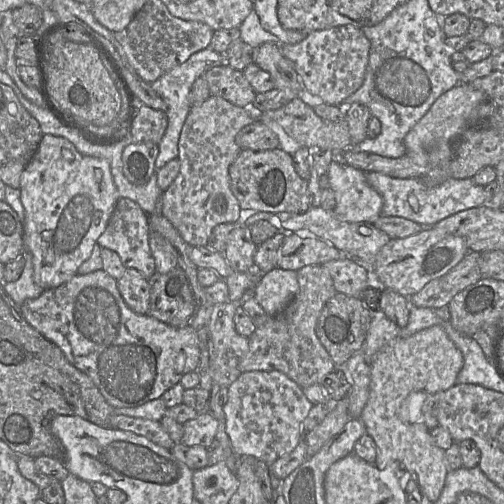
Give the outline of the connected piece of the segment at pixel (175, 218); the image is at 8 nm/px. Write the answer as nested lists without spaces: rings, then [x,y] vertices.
[[[211,95],[202,104],[191,106],[178,143],[180,170],[172,184],[163,192],[157,212],[168,219],[190,246],[206,246],[215,226],[238,222],[241,207],[230,188],[229,167],[242,150],[236,143],[237,134],[257,116],[251,109],[236,106],[219,96]]]

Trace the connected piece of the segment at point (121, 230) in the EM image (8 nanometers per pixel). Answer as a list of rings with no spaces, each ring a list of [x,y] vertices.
[[[118,198],[105,230],[97,239],[102,248],[115,251],[126,268],[134,268],[149,279],[155,272],[155,261],[149,245],[149,215],[129,198]]]

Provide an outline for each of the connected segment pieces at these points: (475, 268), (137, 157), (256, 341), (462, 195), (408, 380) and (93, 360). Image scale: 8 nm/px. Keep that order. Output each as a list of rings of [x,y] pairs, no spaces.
[[[468,251],[464,258],[446,275],[441,277],[443,287],[454,293],[478,282],[482,276],[480,271],[481,253]]]
[[[151,142],[131,143],[122,152],[123,174],[137,186],[145,185],[156,173],[159,146]]]
[[[308,265],[297,271],[299,290],[294,299],[277,315],[257,326],[248,337],[249,349],[241,359],[239,369],[246,371],[280,371],[298,386],[305,388],[321,384],[322,379],[336,368],[319,338],[316,324],[320,313],[329,299],[336,293],[329,272],[322,265]]]
[[[365,172],[368,183],[382,196],[382,215],[403,217],[423,227],[432,227],[458,212],[486,205],[488,194],[472,178],[448,178],[435,187],[428,187],[422,178],[393,178],[379,172]]]
[[[441,325],[426,328],[408,338],[391,340],[370,364],[369,399],[359,419],[376,443],[375,466],[381,471],[390,463],[399,464],[400,472],[408,472],[433,503],[440,497],[449,468],[445,450],[436,444],[424,422],[422,407],[428,394],[444,392],[456,384],[463,365],[461,351]]]
[[[103,269],[77,273],[57,287],[44,289],[38,297],[24,301],[19,310],[34,329],[63,351],[71,364],[93,380],[114,408],[137,407],[160,398],[183,375],[196,371],[200,362],[198,334],[190,324],[173,327],[149,314],[134,312],[121,296],[117,280]]]

